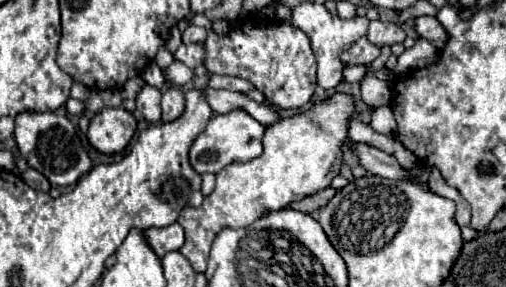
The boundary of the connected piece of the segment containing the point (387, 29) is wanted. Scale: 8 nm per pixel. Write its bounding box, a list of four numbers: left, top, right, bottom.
[369,20,405,46]

